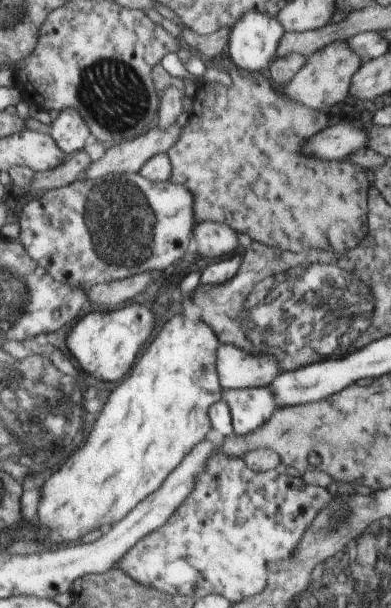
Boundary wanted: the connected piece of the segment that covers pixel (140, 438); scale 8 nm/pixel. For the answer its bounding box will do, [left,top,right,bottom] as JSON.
[39,314,223,543]

